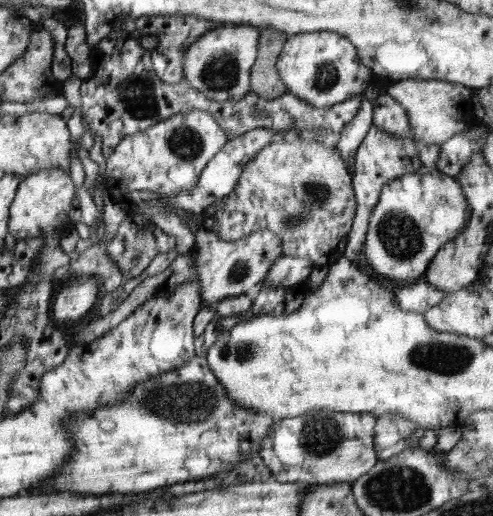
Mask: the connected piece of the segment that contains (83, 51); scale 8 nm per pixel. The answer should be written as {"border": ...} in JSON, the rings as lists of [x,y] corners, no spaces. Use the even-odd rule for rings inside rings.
{"border":[[[83,18],[74,21],[67,27],[68,38],[65,42],[65,51],[74,62],[73,72],[80,79],[86,79],[91,72],[90,52],[91,49],[87,45],[85,23]]]}

